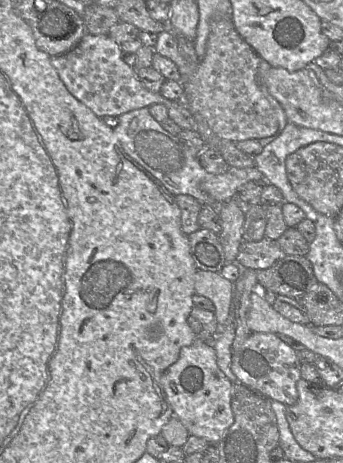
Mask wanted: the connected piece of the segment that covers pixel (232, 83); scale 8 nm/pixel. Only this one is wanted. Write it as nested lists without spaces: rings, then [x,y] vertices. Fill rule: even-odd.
[[[211,17],[206,52],[197,66],[185,63],[178,50],[176,35],[170,29],[158,34],[154,50],[178,67],[184,102],[191,114],[195,112],[202,115],[221,140],[237,143],[249,139],[259,140],[275,134],[278,129],[277,116],[258,86],[260,57],[238,34],[232,18]]]

